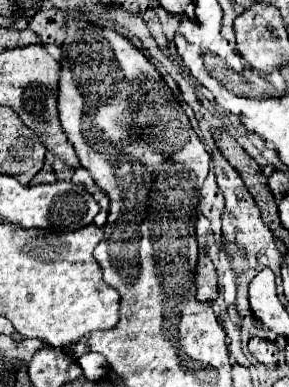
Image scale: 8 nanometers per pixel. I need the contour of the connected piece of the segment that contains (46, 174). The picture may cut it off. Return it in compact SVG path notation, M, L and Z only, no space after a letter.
M45 164L39 172L37 172L37 176L31 180L31 184L33 186L37 186L37 184L49 184L49 182L55 182L57 178L55 178L55 172L53 172L53 168L49 166L49 164Z

